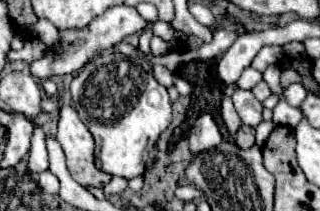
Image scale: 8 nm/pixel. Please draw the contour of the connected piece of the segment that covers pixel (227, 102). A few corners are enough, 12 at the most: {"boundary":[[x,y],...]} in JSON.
{"boundary":[[231,97],[221,101],[221,117],[223,117],[229,133],[241,127]]}

